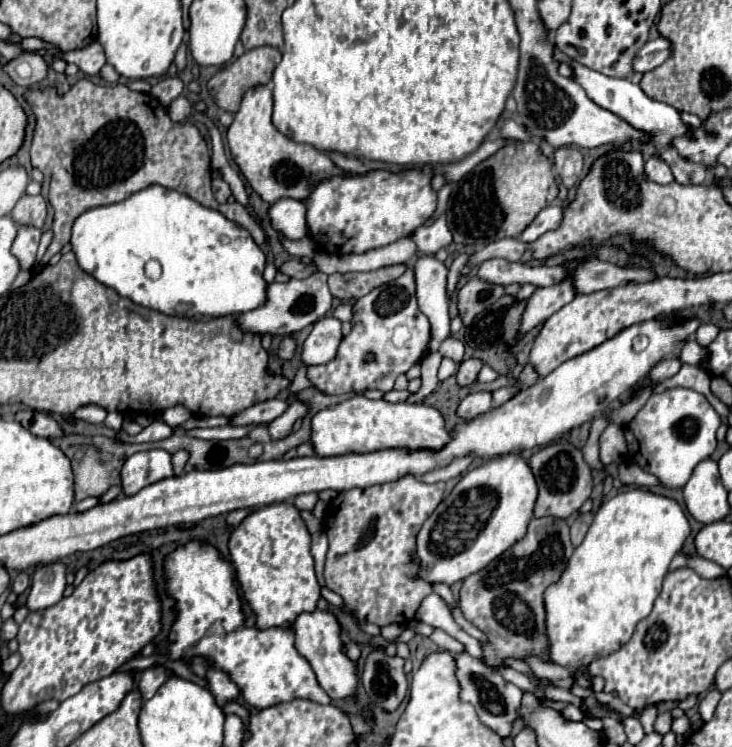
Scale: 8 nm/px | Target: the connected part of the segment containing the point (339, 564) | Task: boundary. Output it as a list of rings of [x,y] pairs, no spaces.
[[[407,475],[399,481],[373,485],[367,489],[351,489],[339,493],[327,507],[327,539],[329,551],[325,559],[325,585],[343,597],[347,609],[357,621],[375,623],[379,627],[397,623],[405,625],[415,617],[421,601],[433,591],[425,579],[417,579],[419,561],[415,555],[415,537],[425,519],[443,501],[445,483],[421,483]]]

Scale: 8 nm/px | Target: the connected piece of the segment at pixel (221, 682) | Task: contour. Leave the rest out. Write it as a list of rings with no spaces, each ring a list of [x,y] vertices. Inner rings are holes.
[[[209,669],[207,671],[207,681],[209,681],[209,691],[213,693],[217,705],[223,709],[227,703],[237,701],[239,697],[239,689],[235,683],[231,683],[229,675],[225,675],[223,671],[217,669]]]

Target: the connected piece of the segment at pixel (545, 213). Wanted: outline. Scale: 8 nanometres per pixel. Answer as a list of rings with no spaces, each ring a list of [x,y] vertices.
[[[549,205],[549,207],[545,207],[545,209],[533,219],[533,223],[525,229],[525,233],[519,235],[519,241],[523,241],[523,243],[533,243],[533,241],[539,239],[545,231],[551,231],[551,229],[559,227],[561,219],[563,219],[563,209],[561,209],[559,205]]]

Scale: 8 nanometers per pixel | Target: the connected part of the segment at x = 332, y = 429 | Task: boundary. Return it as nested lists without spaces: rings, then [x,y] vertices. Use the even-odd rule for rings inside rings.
[[[355,395],[337,403],[335,407],[321,409],[311,417],[311,445],[319,457],[345,455],[349,451],[371,453],[391,447],[407,449],[441,449],[451,439],[445,429],[443,417],[437,409],[421,403],[387,403],[385,399],[373,401],[365,395]]]

